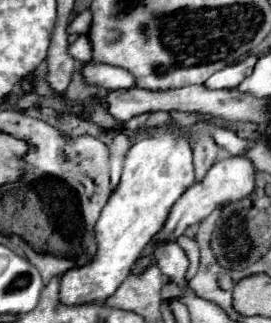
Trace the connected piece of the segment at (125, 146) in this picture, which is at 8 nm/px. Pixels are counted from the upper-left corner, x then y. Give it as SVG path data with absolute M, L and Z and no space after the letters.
M124 133L116 135L112 145L110 145L110 185L116 187L120 181L120 173L122 173L122 161L126 151L130 149L130 141Z

